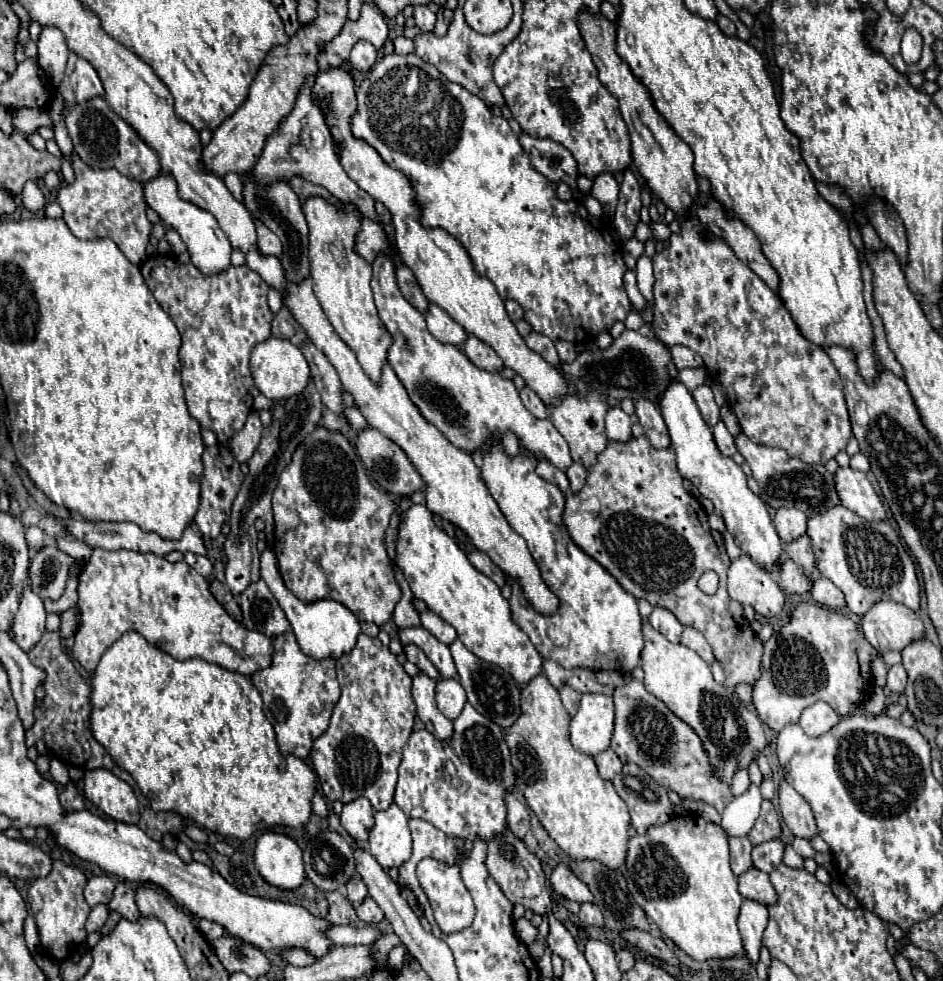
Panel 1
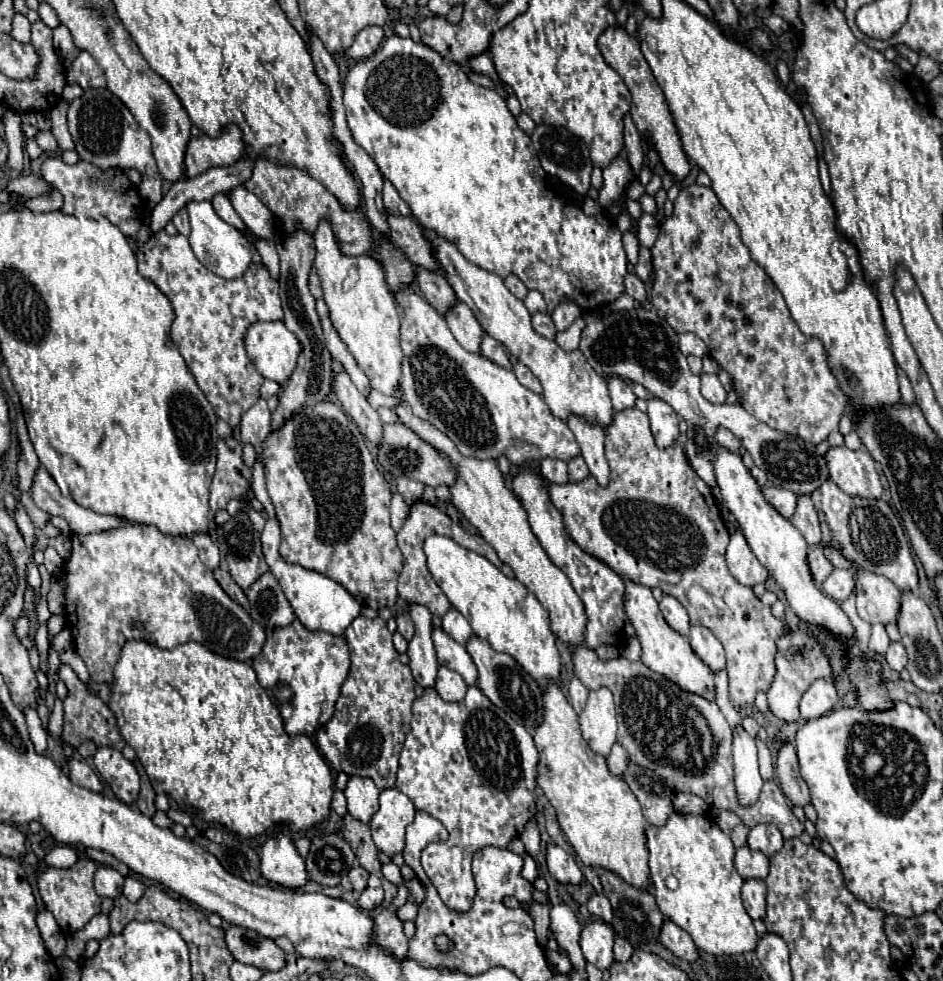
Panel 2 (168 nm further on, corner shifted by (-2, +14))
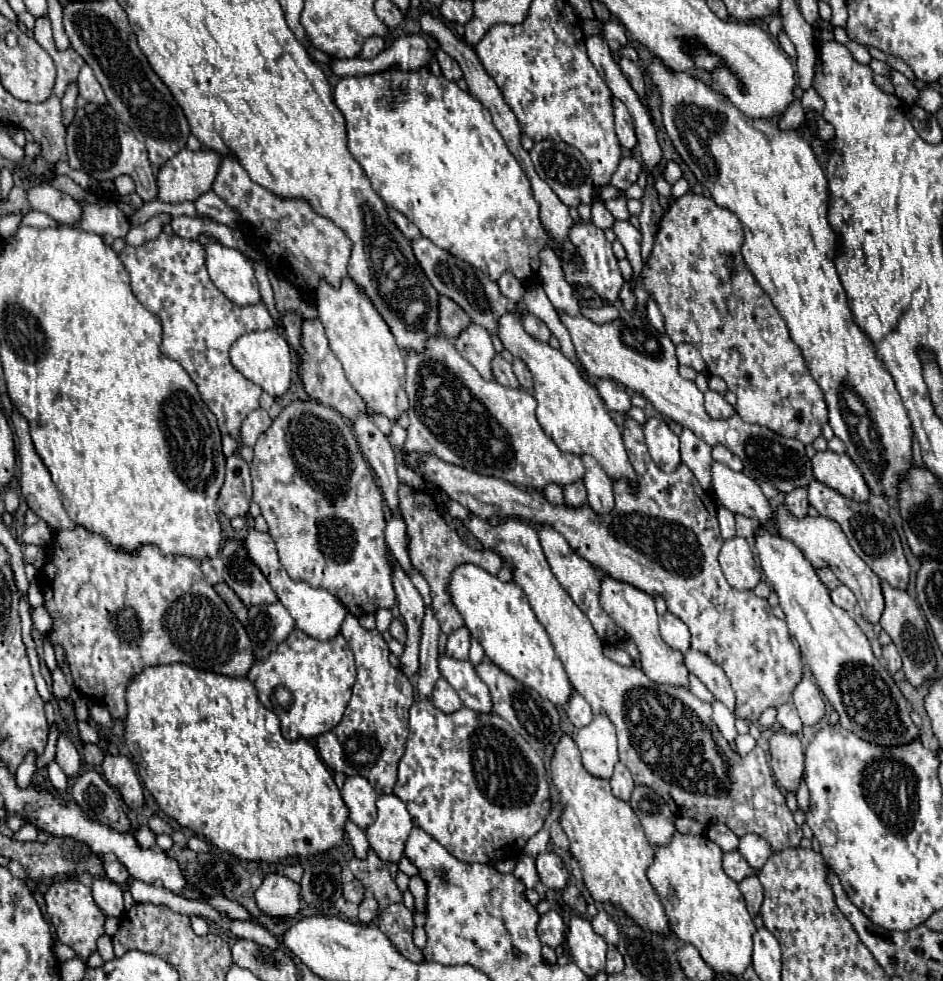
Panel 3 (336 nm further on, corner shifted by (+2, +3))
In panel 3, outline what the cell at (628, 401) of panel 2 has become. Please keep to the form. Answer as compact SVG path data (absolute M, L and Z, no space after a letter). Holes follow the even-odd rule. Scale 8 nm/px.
M596 379L596 389L610 411L626 413L630 409L630 395L626 393L624 385L612 379Z

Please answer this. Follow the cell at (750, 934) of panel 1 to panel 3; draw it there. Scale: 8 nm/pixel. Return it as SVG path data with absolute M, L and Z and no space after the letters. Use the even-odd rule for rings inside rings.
M750 875L746 879L742 879L738 883L744 899L746 899L746 907L750 911L750 915L754 917L758 911L760 911L760 905L762 905L762 885L758 881L756 875Z

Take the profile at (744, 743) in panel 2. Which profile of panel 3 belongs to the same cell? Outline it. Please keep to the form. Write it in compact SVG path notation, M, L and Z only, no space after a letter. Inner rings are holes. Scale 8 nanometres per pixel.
M714 701L712 703L712 719L714 723L718 725L720 733L724 735L724 739L728 739L728 743L734 747L734 737L738 735L736 733L736 727L734 727L734 715L720 703L720 701Z

